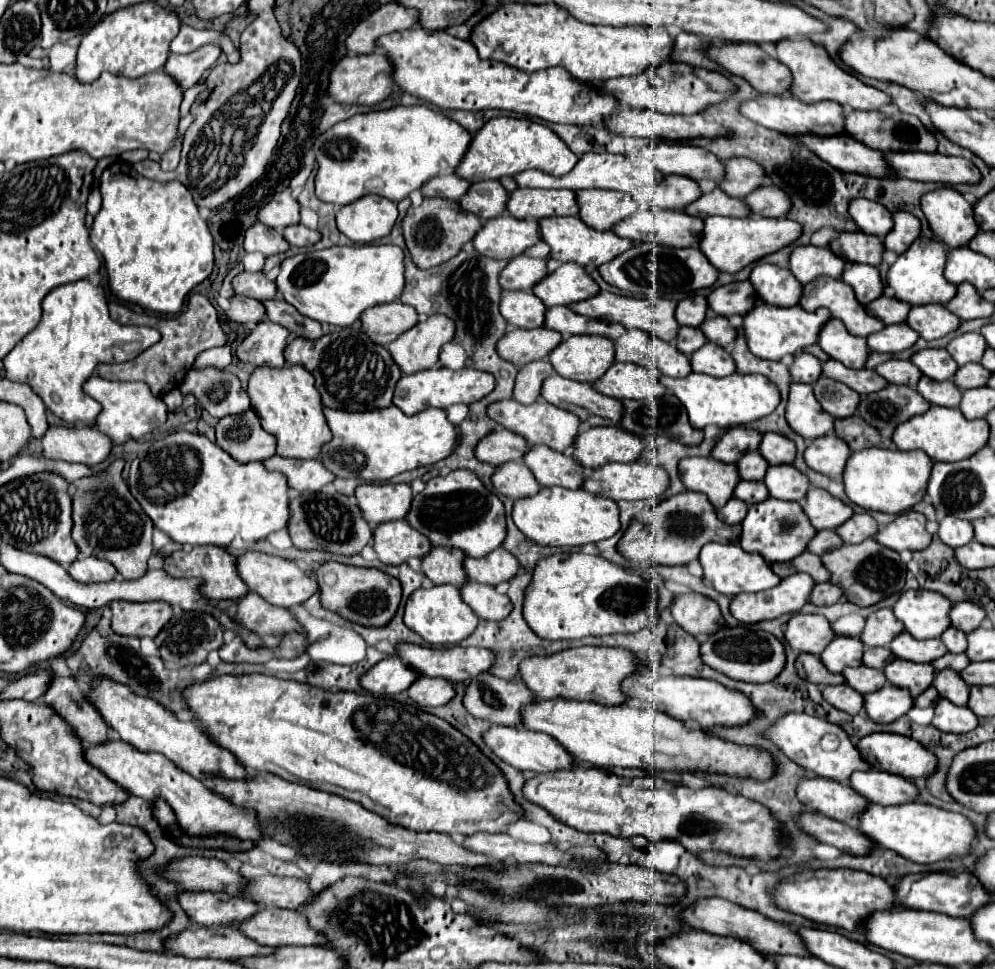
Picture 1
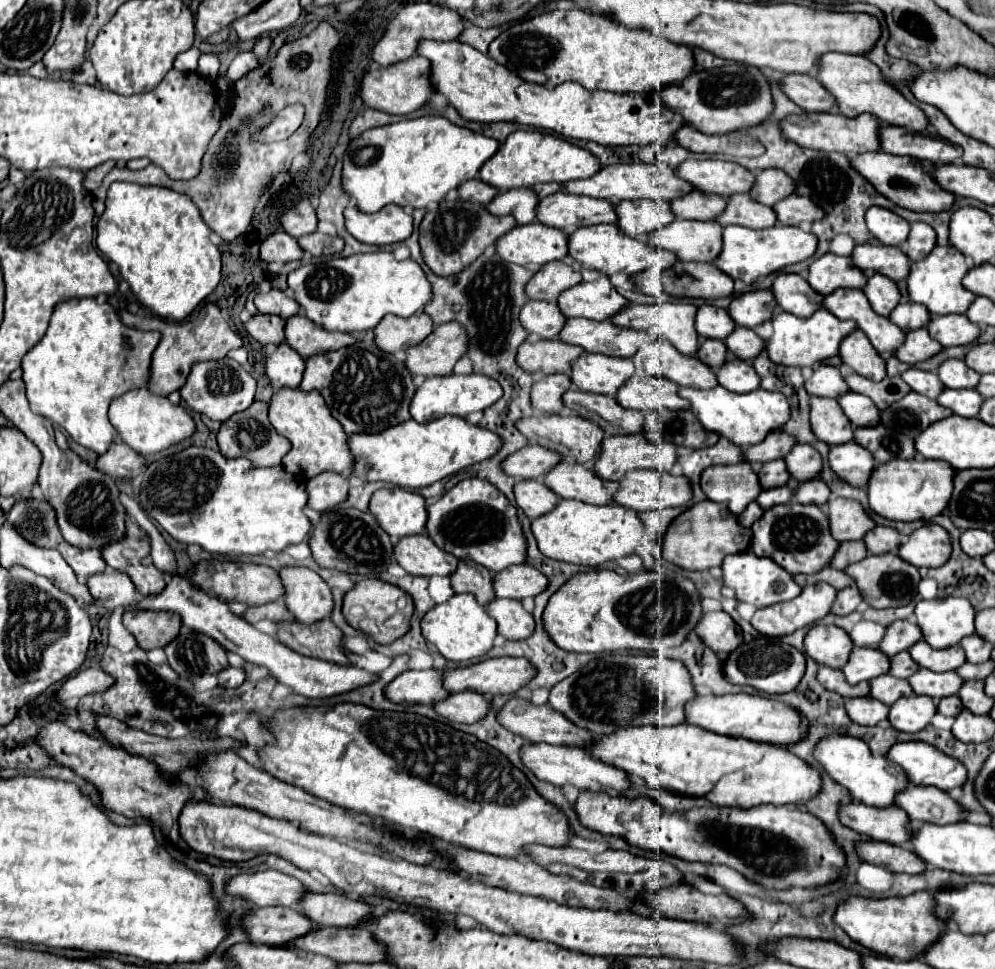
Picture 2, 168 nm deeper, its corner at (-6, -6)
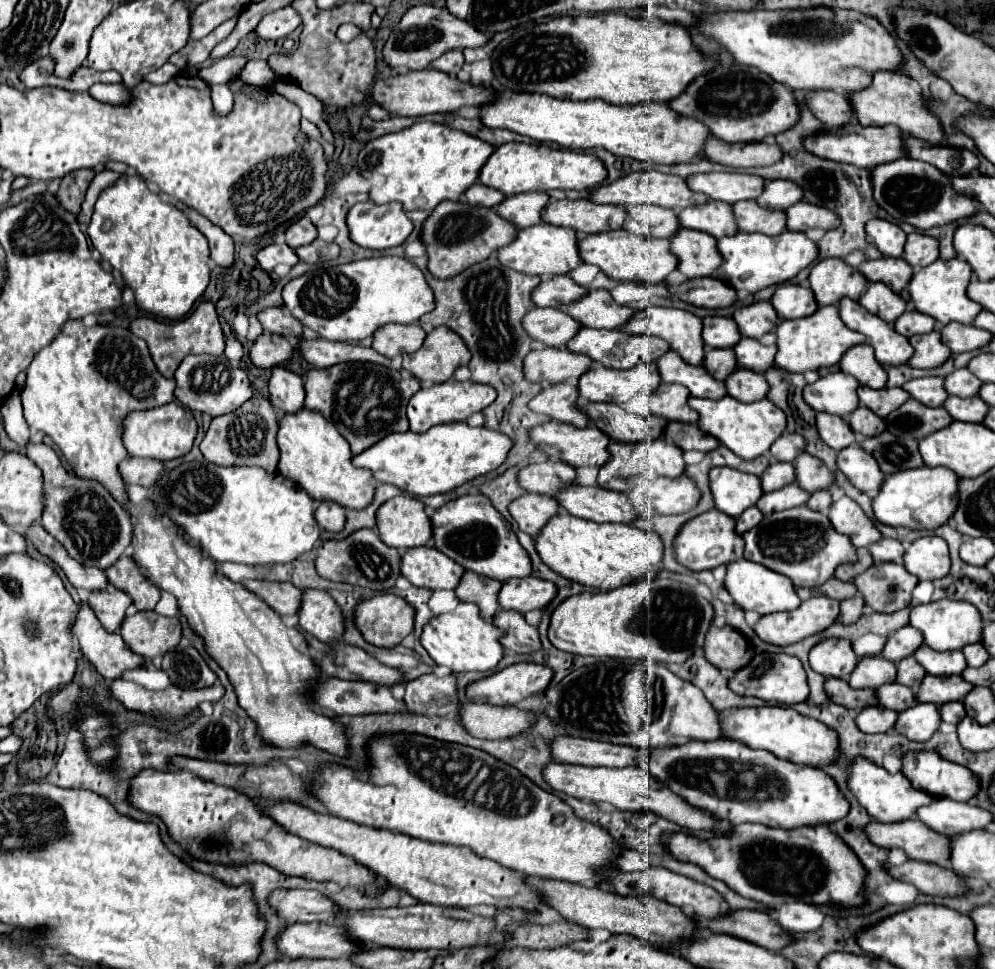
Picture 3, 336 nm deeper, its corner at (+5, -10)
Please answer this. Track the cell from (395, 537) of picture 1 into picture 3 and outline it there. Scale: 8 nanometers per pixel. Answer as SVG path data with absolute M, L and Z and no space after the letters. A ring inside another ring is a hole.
M421 546L403 554L401 574L417 588L455 590L465 568L437 548Z

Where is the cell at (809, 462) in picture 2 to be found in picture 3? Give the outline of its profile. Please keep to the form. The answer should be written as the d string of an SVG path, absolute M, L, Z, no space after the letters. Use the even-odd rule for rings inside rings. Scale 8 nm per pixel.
M807 452L797 456L795 470L797 470L797 484L807 492L829 490L831 484L835 482L835 474L819 458Z

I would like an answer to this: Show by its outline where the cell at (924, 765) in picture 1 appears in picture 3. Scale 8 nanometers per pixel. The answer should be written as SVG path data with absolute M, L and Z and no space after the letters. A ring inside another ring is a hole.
M909 752L903 756L903 774L909 778L913 788L929 792L931 796L951 798L955 802L969 802L979 792L979 776L961 764L943 760L937 752Z

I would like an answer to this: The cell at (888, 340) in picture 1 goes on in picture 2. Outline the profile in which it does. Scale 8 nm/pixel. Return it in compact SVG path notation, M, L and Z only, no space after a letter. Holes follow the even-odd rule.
M920 328L920 330L912 330L906 334L904 344L894 352L894 356L900 362L916 364L916 362L928 360L930 356L934 356L940 350L942 350L942 346L934 338L928 336L928 330Z

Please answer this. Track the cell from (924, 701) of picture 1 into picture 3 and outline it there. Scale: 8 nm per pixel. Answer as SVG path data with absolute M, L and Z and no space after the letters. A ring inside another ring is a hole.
M947 702L939 710L941 710L943 722L951 722L951 724L957 724L959 720L963 720L963 716L967 716L967 712L963 708L963 702Z

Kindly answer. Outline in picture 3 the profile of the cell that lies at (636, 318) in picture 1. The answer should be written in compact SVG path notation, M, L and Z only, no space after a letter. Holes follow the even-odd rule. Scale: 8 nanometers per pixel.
M655 306L655 308L647 308L647 310L639 310L623 328L623 332L631 332L631 334L653 334L659 336L663 340L667 340L671 344L671 348L689 364L703 364L705 358L705 344L701 338L701 318L697 318L691 312L679 310L679 308L663 308L663 306Z

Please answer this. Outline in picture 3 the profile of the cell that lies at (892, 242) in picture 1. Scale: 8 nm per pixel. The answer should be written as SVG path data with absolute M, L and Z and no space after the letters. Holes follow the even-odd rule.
M913 232L907 236L907 244L905 244L905 254L903 258L915 268L925 268L927 264L931 264L935 258L939 258L939 242L927 234L919 234Z

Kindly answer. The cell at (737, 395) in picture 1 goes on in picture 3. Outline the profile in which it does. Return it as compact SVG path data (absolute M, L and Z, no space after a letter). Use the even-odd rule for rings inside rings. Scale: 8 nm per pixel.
M725 396L721 400L709 400L709 398L689 398L689 406L699 412L701 416L701 430L715 436L721 444L725 444L729 450L733 450L743 460L755 460L763 456L775 438L779 438L787 428L787 418L781 408L777 408L771 400L759 400L753 404L739 402L731 396Z

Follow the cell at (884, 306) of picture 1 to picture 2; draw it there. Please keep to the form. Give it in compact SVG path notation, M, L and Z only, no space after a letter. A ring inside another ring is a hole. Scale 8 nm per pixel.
M898 304L890 316L888 316L898 328L902 328L904 332L910 332L910 330L918 330L922 328L928 320L930 320L930 312L926 310L926 306L920 306L920 304Z

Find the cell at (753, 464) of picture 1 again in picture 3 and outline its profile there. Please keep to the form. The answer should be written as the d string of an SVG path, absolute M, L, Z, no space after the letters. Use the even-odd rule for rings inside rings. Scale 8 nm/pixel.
M777 462L777 464L769 466L761 476L761 486L765 492L779 490L793 482L795 482L795 468L789 462Z

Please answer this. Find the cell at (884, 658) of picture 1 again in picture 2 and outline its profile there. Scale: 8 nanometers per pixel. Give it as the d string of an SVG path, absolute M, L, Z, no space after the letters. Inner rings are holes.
M900 652L900 654L896 654L896 656L890 658L890 670L888 670L888 674L894 676L894 678L908 678L908 676L912 676L916 672L916 668L918 666L910 658L910 654L908 652Z

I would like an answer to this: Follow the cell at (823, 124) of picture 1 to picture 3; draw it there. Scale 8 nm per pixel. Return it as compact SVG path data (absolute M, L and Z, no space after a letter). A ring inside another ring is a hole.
M847 126L847 132L841 134L823 132L805 140L805 148L819 158L827 158L833 162L845 162L859 168L873 168L875 164L887 164L891 160L899 160L907 156L903 146L903 132L895 126L863 126L863 132L853 132L853 126Z

